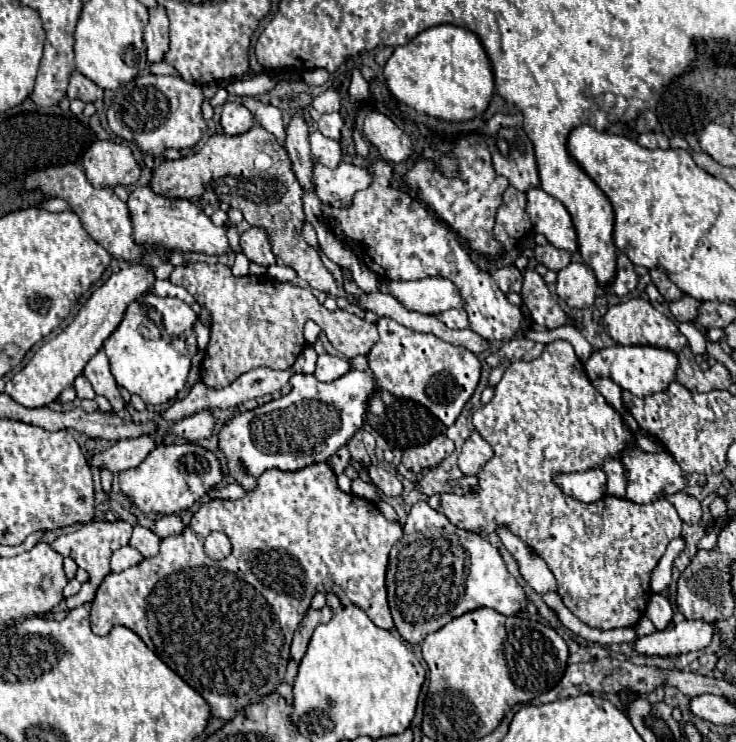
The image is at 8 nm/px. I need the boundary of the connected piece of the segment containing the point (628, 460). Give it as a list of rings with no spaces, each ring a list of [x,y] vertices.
[[[633,440],[633,444],[629,444],[625,450],[623,450],[623,456],[621,456],[621,464],[623,464],[623,470],[625,470],[625,478],[627,478],[627,486],[625,486],[625,498],[635,502],[635,504],[649,504],[649,502],[655,502],[657,498],[665,498],[669,494],[677,494],[679,490],[683,490],[685,486],[685,478],[683,478],[683,472],[679,468],[679,464],[675,462],[675,458],[665,452],[665,450],[659,450],[659,452],[645,452],[637,446],[637,442]]]

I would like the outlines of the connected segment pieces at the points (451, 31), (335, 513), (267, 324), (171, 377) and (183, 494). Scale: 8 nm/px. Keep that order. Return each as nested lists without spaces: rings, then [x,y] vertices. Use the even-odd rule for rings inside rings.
[[[439,24],[417,34],[409,44],[395,48],[383,68],[393,96],[427,116],[461,122],[485,112],[495,90],[493,66],[481,38],[455,24]]]
[[[323,462],[317,466],[305,466],[305,470],[295,470],[295,472],[283,472],[283,470],[267,470],[265,474],[259,476],[257,488],[251,490],[247,496],[239,498],[239,500],[211,500],[201,504],[201,508],[193,514],[191,522],[185,526],[185,530],[177,536],[169,536],[161,540],[161,550],[157,556],[153,558],[145,558],[141,564],[123,570],[119,574],[111,572],[101,586],[97,588],[95,600],[93,600],[93,608],[91,608],[91,630],[99,636],[105,636],[113,626],[121,624],[127,626],[129,630],[133,630],[173,672],[177,672],[191,688],[195,688],[211,706],[213,716],[223,718],[223,720],[231,720],[239,710],[243,710],[245,706],[259,702],[263,696],[275,692],[275,688],[281,684],[283,676],[285,676],[285,668],[289,662],[289,646],[291,646],[291,638],[293,632],[297,630],[297,626],[301,624],[301,618],[305,618],[309,606],[311,606],[311,598],[317,592],[329,594],[333,592],[343,606],[355,604],[363,610],[369,612],[369,618],[385,630],[393,628],[393,618],[389,612],[389,604],[387,604],[387,592],[385,592],[385,570],[387,570],[387,560],[389,560],[389,550],[393,548],[393,544],[401,538],[401,524],[399,522],[391,522],[387,520],[379,508],[373,508],[373,502],[359,498],[355,494],[345,494],[337,488],[335,484],[335,474],[333,470]],[[219,530],[225,532],[233,544],[233,552],[215,562],[209,556],[205,556],[203,552],[203,542],[207,538],[209,532]]]
[[[193,262],[189,266],[177,266],[169,280],[177,286],[183,286],[189,294],[195,296],[195,300],[201,306],[205,306],[211,312],[211,322],[213,322],[209,328],[211,340],[205,348],[205,358],[201,362],[201,382],[211,388],[225,388],[233,380],[237,380],[241,374],[245,374],[253,368],[259,368],[259,366],[267,366],[273,370],[291,368],[295,358],[303,350],[303,324],[307,320],[317,322],[317,326],[321,326],[321,330],[327,334],[333,348],[339,350],[349,360],[355,358],[357,354],[367,354],[379,338],[375,324],[369,324],[345,310],[329,312],[323,304],[317,302],[317,298],[311,294],[311,290],[295,286],[291,282],[277,282],[275,278],[269,278],[269,274],[261,274],[261,276],[249,274],[243,278],[235,278],[227,264],[219,264],[219,262],[217,264],[197,264],[197,262]]]
[[[145,294],[129,304],[121,324],[107,338],[105,352],[117,386],[139,394],[147,404],[161,406],[177,398],[185,388],[191,360],[199,352],[195,340],[197,314],[179,298],[161,298]]]
[[[189,442],[161,444],[143,460],[143,464],[119,474],[119,486],[125,496],[135,500],[143,512],[155,512],[163,516],[191,508],[203,498],[203,492],[221,484],[221,480],[223,472],[219,458],[207,448]]]

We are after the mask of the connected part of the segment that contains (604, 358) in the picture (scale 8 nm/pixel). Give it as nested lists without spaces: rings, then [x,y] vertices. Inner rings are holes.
[[[615,344],[611,348],[603,348],[591,354],[589,360],[583,362],[585,372],[591,380],[595,378],[611,378],[615,384],[619,384],[623,390],[629,390],[631,394],[645,398],[649,394],[655,394],[659,390],[665,390],[677,370],[677,356],[669,350],[653,348],[653,346],[621,346]]]

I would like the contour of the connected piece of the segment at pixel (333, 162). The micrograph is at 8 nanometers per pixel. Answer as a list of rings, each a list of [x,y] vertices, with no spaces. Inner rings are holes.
[[[319,130],[309,134],[309,144],[311,144],[311,154],[317,162],[321,162],[327,168],[335,168],[341,162],[341,146],[339,142],[323,136]]]

